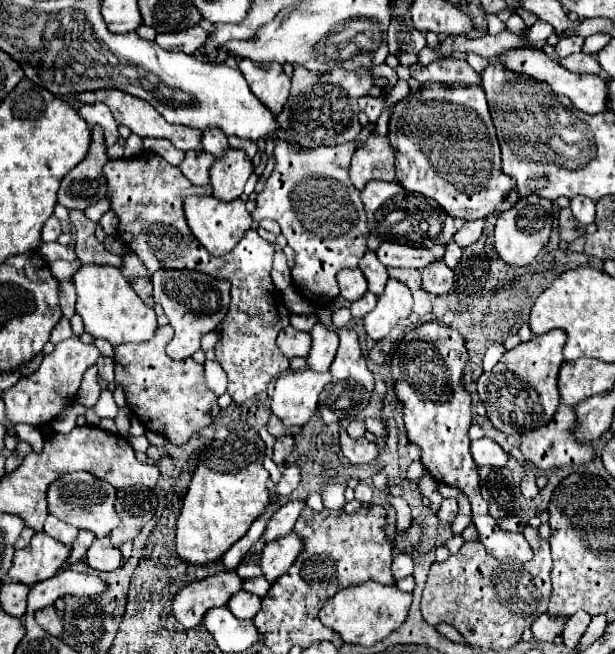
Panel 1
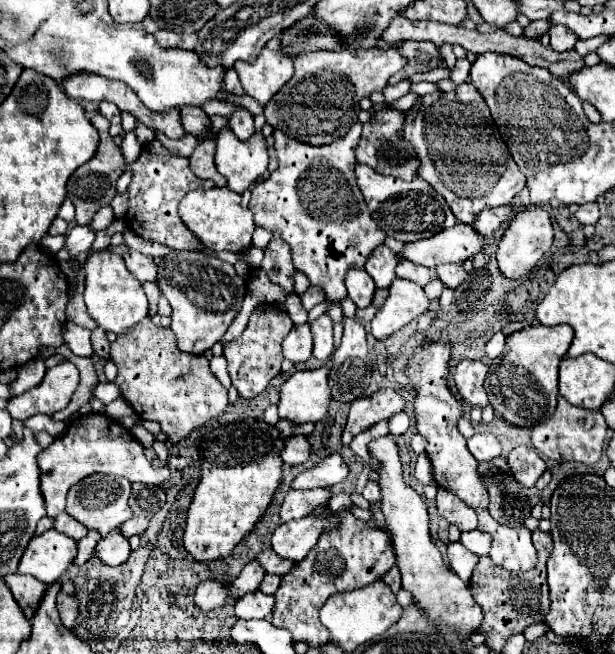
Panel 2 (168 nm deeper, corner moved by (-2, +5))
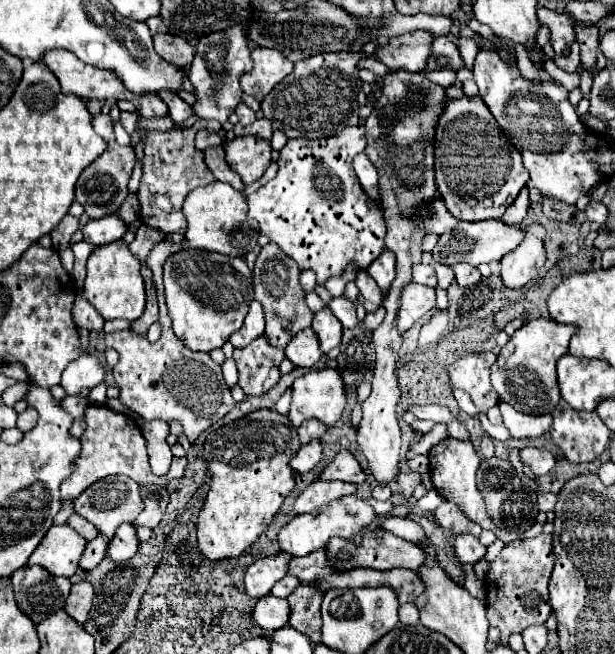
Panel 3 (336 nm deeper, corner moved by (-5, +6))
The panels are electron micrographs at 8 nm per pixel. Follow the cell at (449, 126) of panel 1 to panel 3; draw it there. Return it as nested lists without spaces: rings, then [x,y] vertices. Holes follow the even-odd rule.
[[[479,95],[445,101],[443,115],[437,121],[435,141],[439,143],[439,159],[435,159],[435,183],[451,215],[461,221],[503,217],[505,209],[511,205],[511,201],[515,201],[519,191],[529,181],[521,155],[509,145],[499,123],[491,111],[487,111]]]

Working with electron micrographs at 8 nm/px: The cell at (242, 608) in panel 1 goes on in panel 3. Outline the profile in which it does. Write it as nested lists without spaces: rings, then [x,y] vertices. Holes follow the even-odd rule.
[[[273,595],[261,597],[253,609],[253,619],[259,627],[267,631],[277,631],[289,621],[289,603],[287,599],[279,599]]]

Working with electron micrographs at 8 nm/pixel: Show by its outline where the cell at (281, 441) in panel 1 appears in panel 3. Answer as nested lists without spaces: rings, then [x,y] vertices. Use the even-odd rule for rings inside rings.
[[[311,441],[307,445],[303,445],[297,455],[291,459],[291,467],[297,473],[307,473],[311,471],[317,463],[321,461],[321,443],[319,441]]]

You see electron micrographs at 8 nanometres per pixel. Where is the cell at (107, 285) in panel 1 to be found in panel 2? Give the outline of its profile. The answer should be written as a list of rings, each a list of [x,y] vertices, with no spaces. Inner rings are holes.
[[[100,250],[92,252],[86,260],[86,290],[84,300],[88,314],[98,322],[100,328],[106,332],[128,332],[134,324],[138,324],[142,318],[148,316],[148,300],[140,286],[140,282],[132,276],[132,272],[126,268],[124,258],[112,250]]]

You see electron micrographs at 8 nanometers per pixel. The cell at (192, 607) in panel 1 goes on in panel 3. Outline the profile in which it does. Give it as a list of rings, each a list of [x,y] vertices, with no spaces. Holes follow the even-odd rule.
[[[281,551],[271,557],[261,557],[249,565],[249,571],[245,573],[245,593],[255,599],[269,595],[271,587],[287,575],[287,559],[291,559],[291,555]]]

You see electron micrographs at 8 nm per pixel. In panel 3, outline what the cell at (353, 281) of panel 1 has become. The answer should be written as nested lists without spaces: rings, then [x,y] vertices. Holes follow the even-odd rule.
[[[359,271],[357,277],[355,277],[355,285],[359,287],[359,293],[363,297],[363,307],[367,313],[373,313],[381,299],[383,299],[383,293],[379,291],[379,285],[373,281],[373,277],[369,277],[365,271]]]

